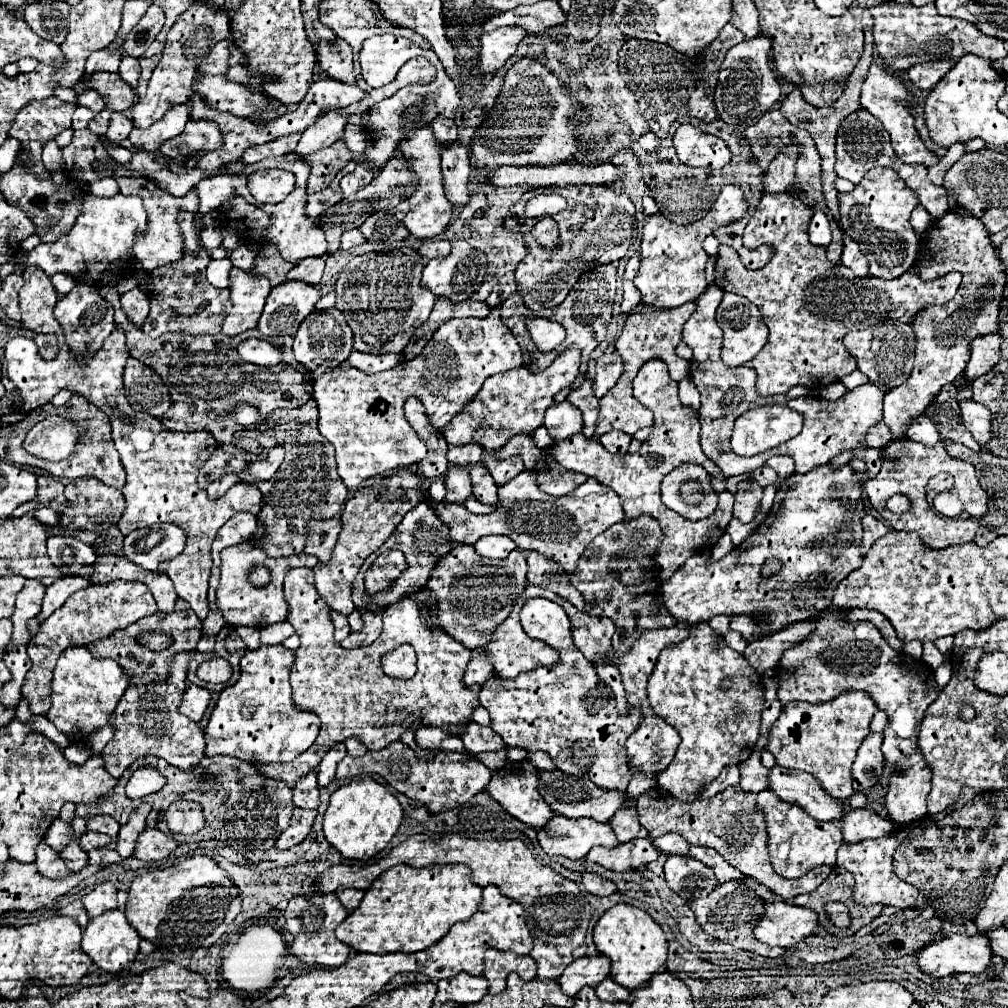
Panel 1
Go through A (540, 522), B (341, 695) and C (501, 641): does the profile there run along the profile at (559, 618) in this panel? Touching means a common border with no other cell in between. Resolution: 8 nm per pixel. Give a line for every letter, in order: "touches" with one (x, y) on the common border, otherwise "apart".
A: apart
B: touches (478, 695)
C: touches (536, 667)

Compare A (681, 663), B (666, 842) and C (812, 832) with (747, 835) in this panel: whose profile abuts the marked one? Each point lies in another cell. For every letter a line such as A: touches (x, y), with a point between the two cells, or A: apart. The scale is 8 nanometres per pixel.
A: touches (674, 797)
B: touches (675, 833)
C: touches (768, 850)

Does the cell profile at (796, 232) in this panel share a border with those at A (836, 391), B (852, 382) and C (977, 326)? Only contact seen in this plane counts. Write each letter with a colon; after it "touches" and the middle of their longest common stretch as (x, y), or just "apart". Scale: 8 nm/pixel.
A: touches (828, 385)
B: touches (847, 373)
C: touches (936, 279)

